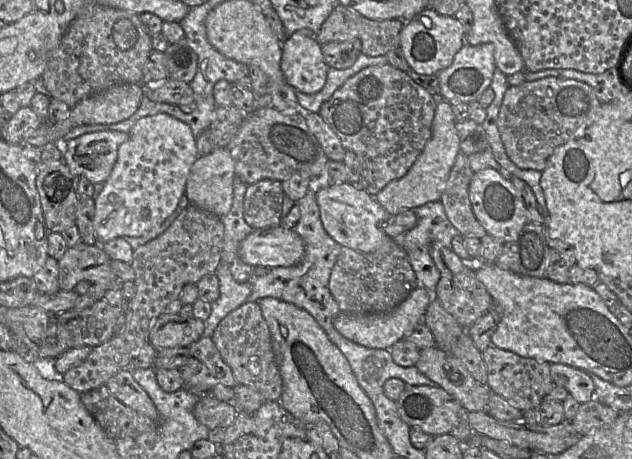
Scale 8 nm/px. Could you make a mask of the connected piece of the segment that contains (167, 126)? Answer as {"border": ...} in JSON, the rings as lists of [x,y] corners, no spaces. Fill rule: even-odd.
{"border":[[[168,114],[143,117],[134,124],[128,134],[128,140],[118,148],[117,160],[110,176],[97,188],[93,199],[93,225],[97,243],[100,245],[116,238],[140,237],[159,227],[177,208],[185,194],[191,168],[199,157],[196,138],[189,125]]]}

